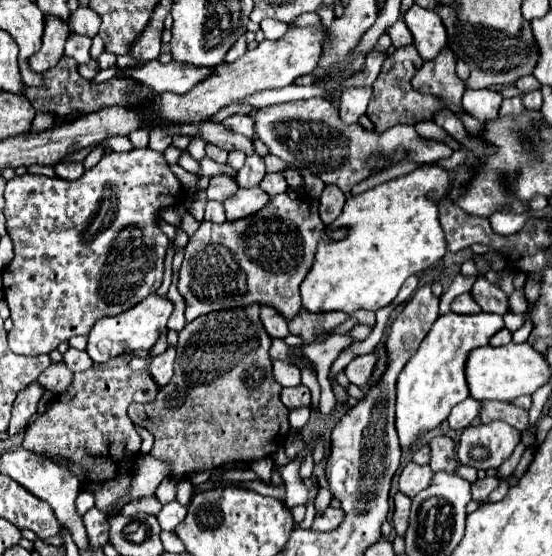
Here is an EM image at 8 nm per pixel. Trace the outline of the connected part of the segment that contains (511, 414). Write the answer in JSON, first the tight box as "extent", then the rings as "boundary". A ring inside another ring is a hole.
{"extent":[481,402,529,430],"boundary":[[[481,402],[481,422],[489,424],[493,420],[503,420],[517,430],[525,430],[529,416],[523,408],[513,406],[511,402]]]}

